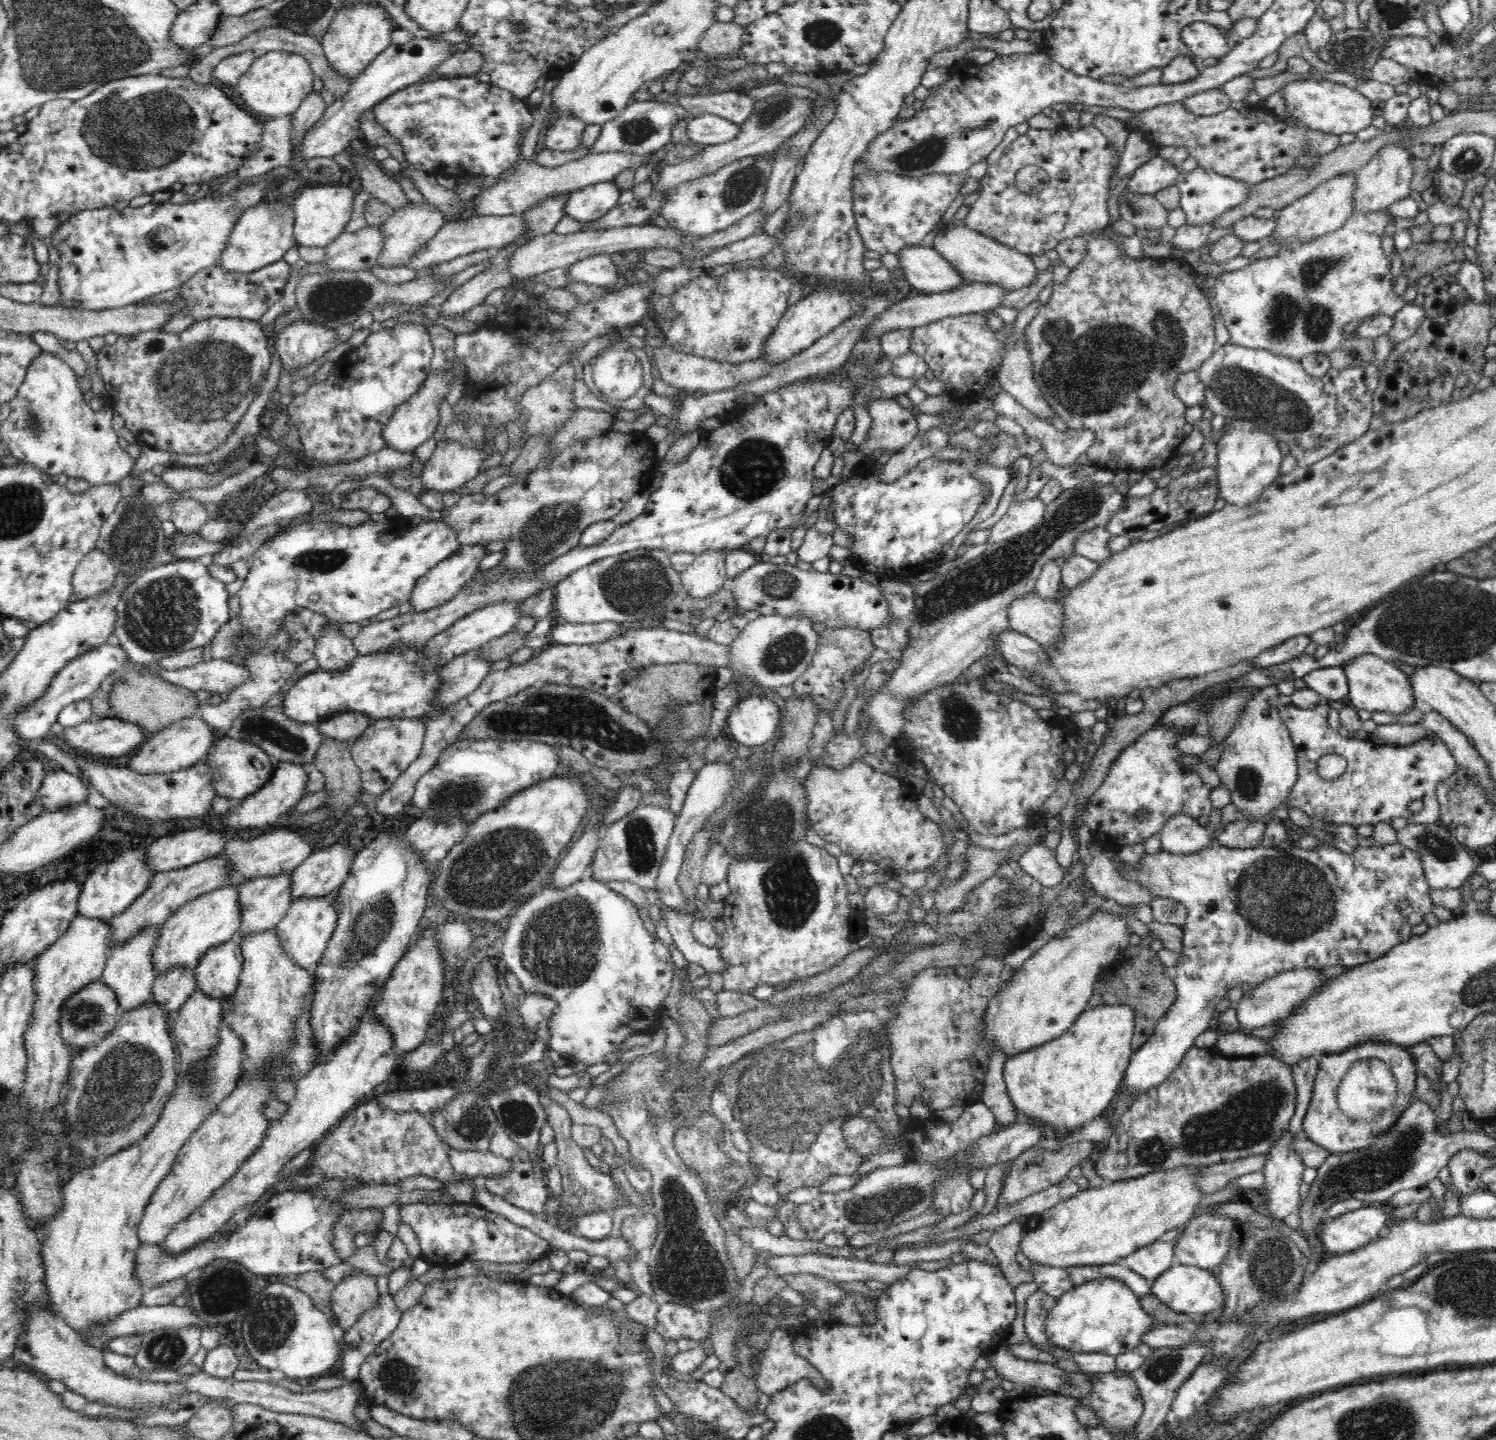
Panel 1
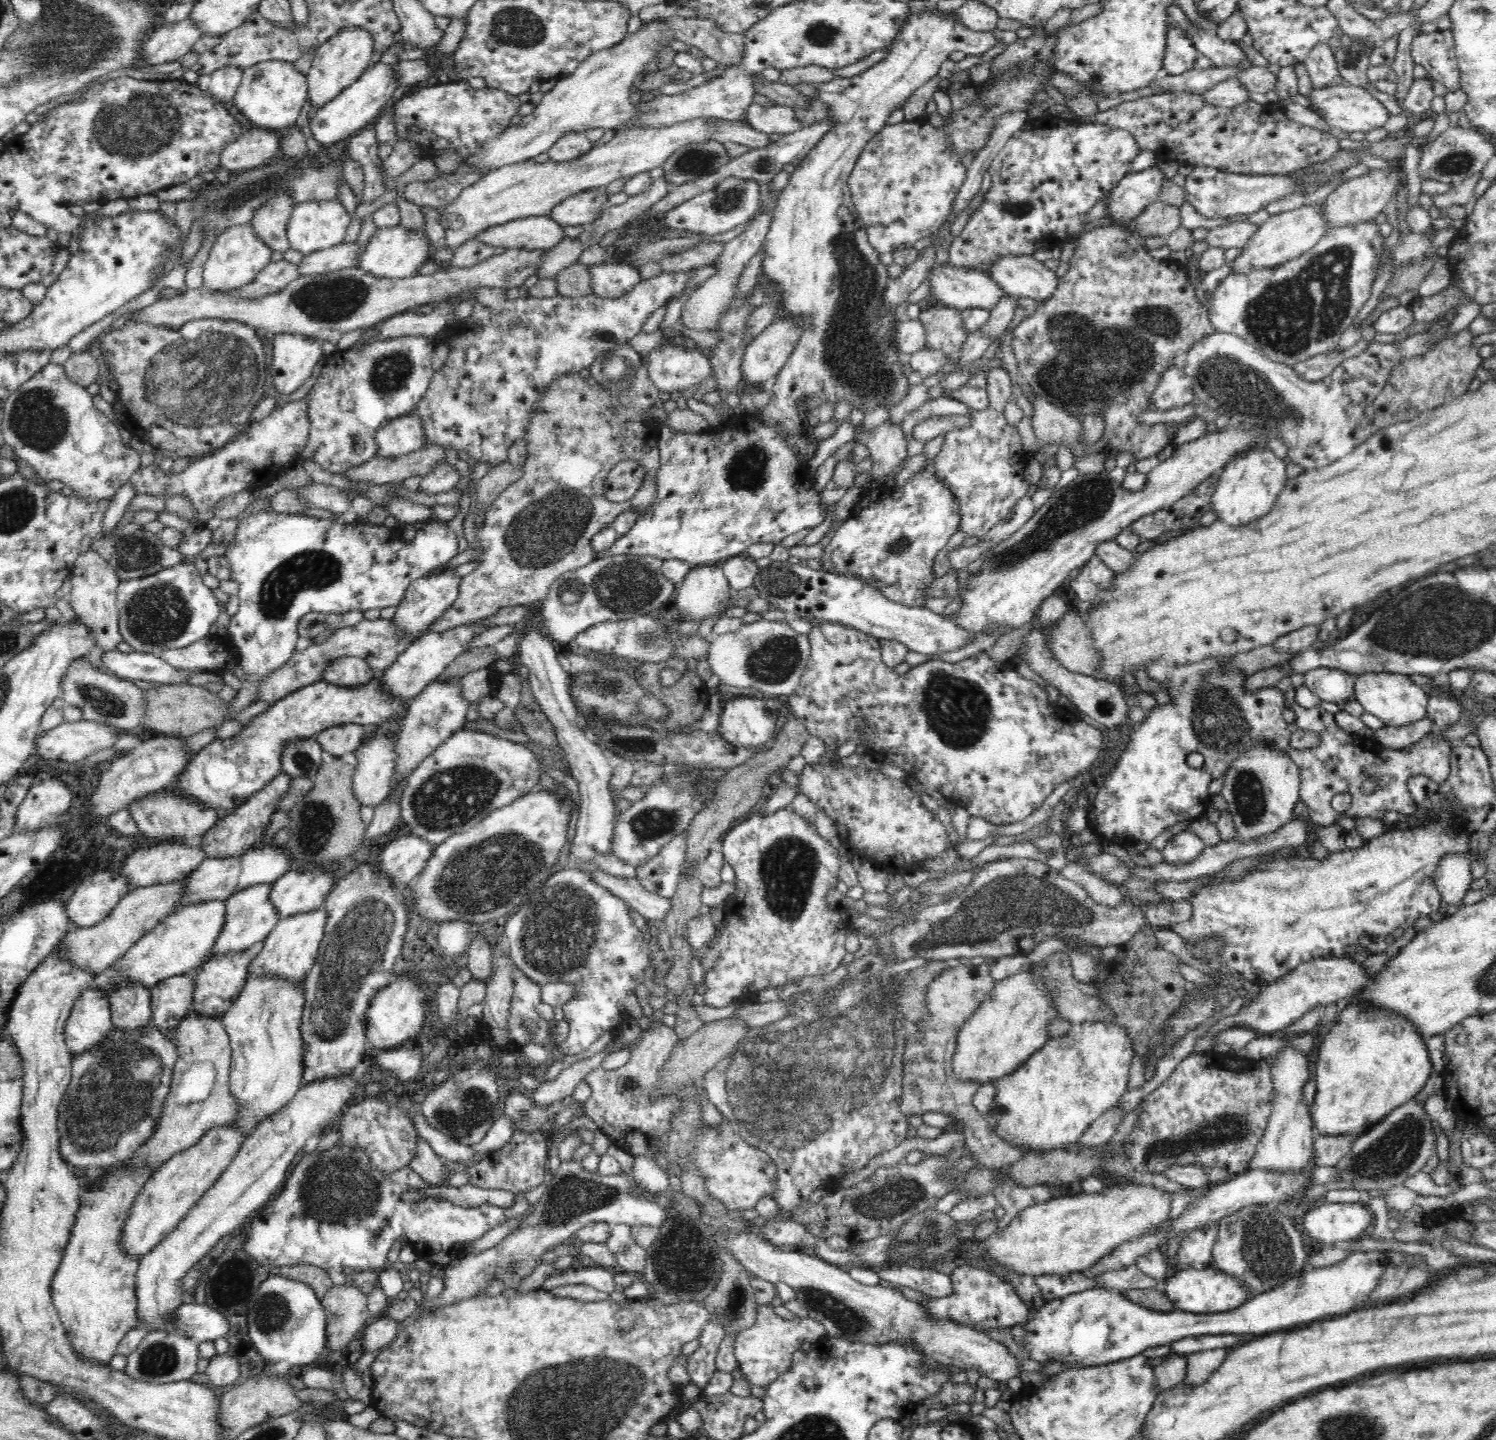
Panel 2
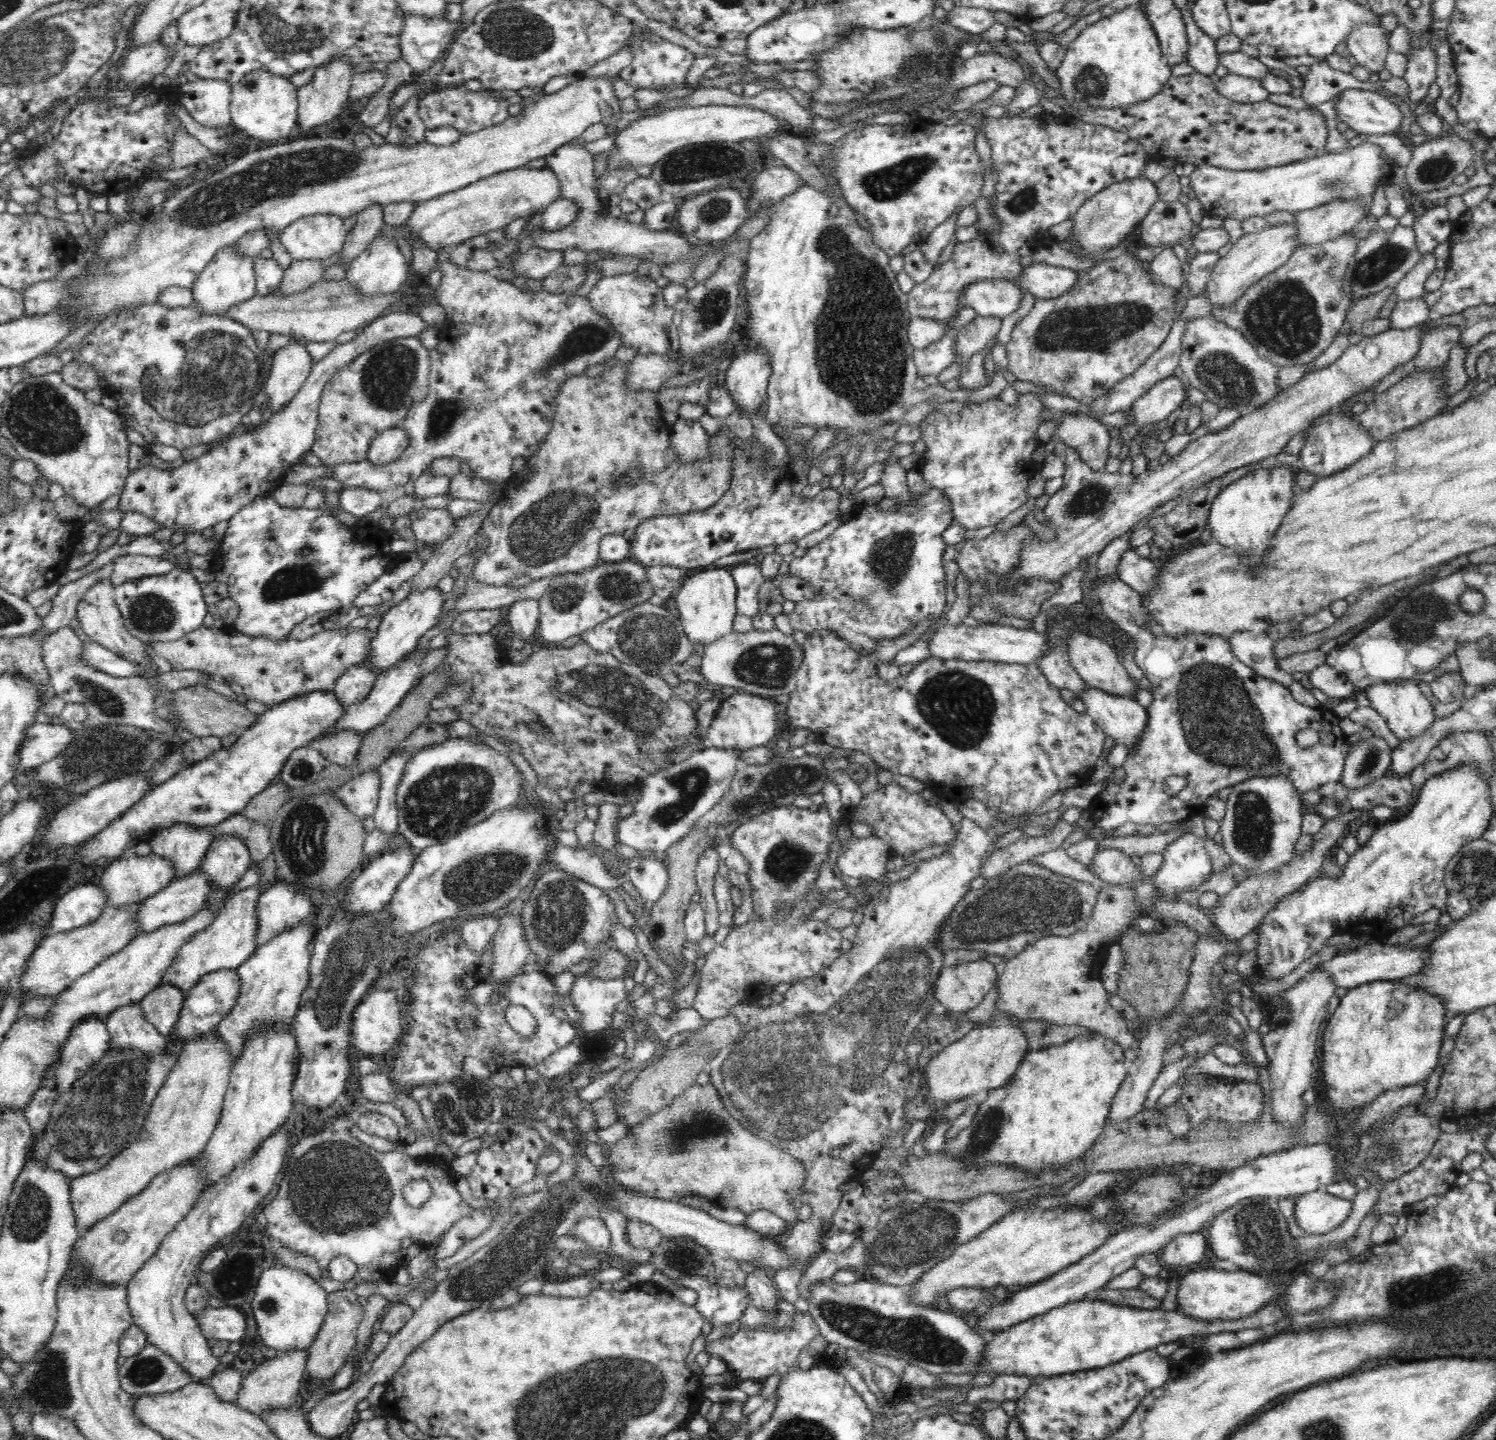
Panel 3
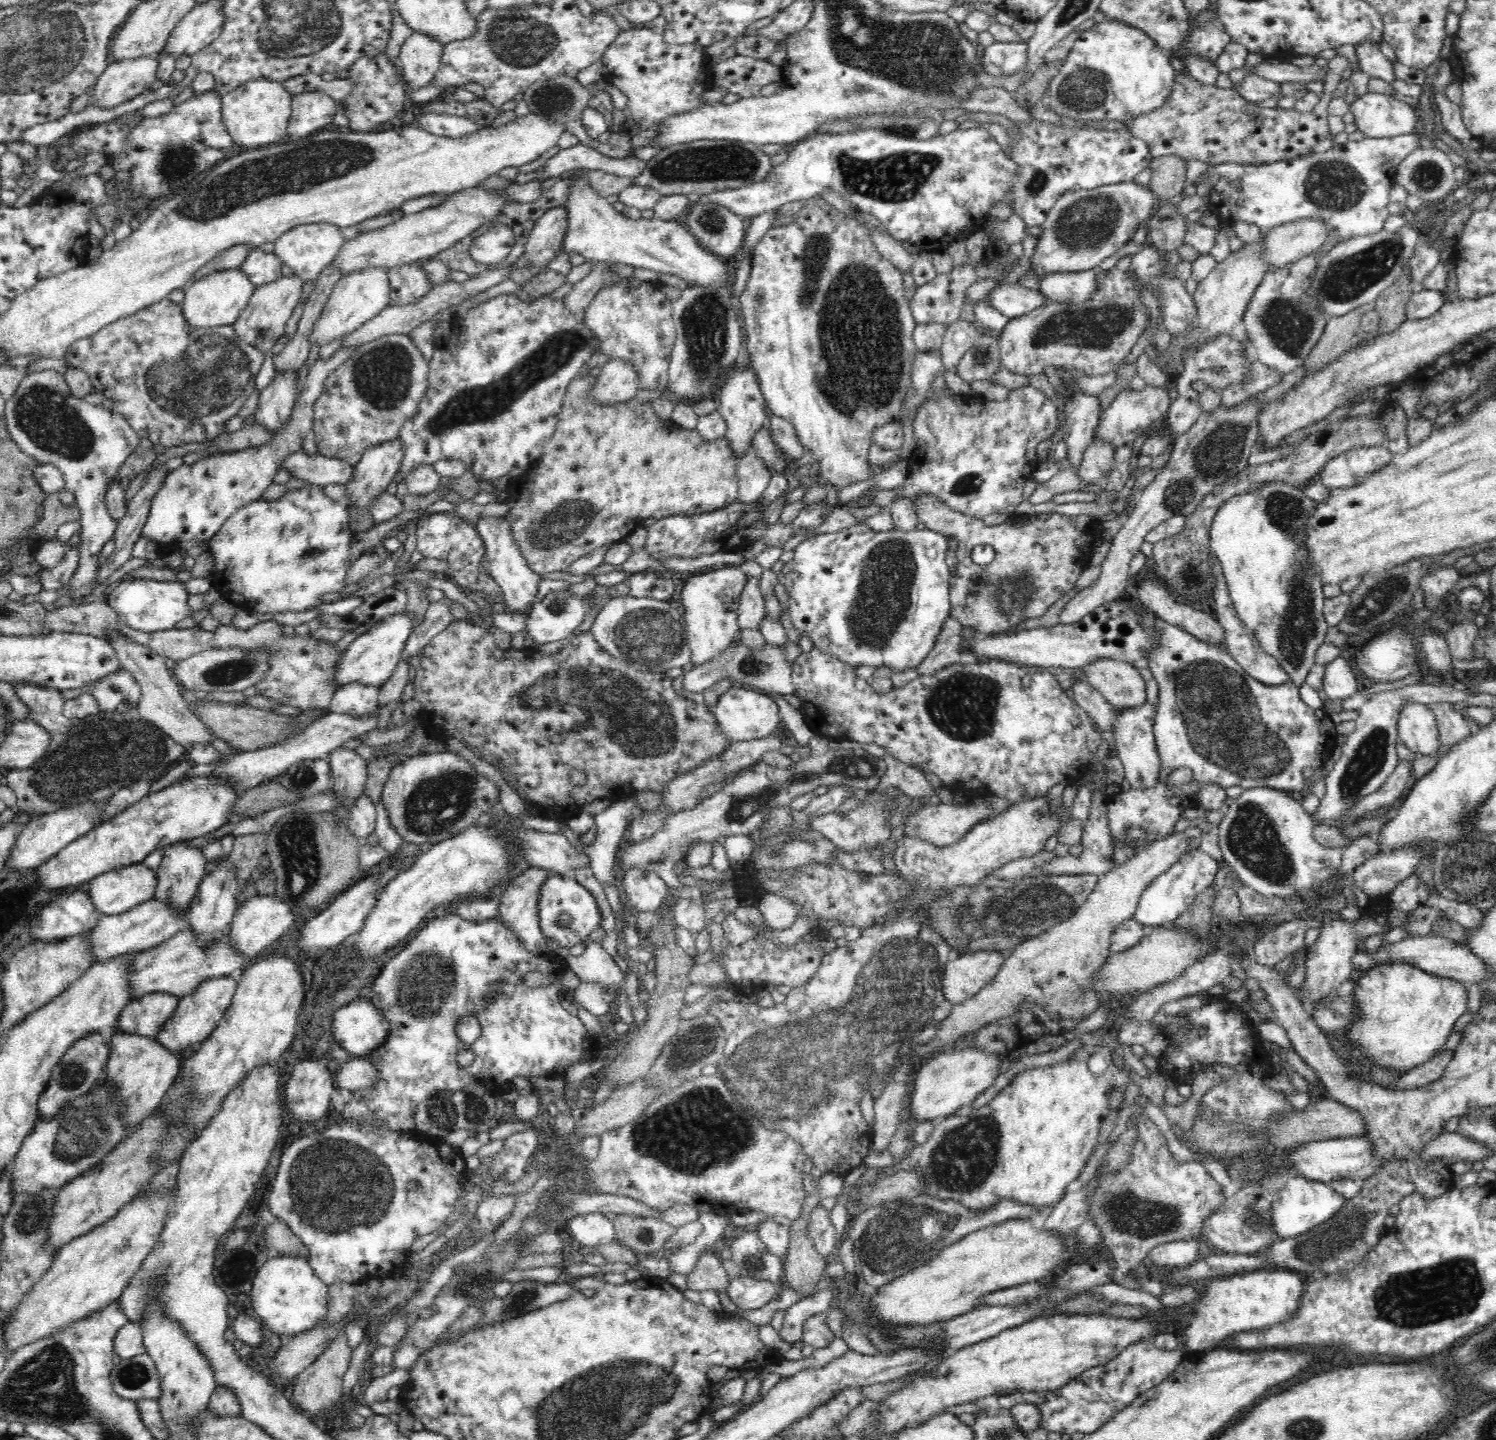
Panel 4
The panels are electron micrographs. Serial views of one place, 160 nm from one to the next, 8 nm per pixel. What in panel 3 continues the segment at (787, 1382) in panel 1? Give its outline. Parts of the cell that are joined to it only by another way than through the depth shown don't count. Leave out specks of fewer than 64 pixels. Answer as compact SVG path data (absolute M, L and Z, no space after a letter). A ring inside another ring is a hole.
M796 1311L793 1315L793 1325L780 1329L772 1329L772 1325L765 1325L766 1329L744 1329L740 1328L736 1333L728 1338L720 1338L711 1343L706 1342L705 1351L712 1356L719 1356L727 1364L728 1370L740 1381L752 1380L763 1382L768 1376L782 1372L786 1374L794 1364L802 1349L806 1349L808 1344L818 1336L818 1325L810 1313L800 1313Z

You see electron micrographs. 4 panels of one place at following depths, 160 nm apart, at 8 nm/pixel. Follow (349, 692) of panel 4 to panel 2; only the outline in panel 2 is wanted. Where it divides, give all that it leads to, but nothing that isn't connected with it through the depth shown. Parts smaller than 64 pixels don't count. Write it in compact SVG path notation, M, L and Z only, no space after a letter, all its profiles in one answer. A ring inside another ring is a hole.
M341 656L331 660L323 672L325 681L346 687L364 684L374 677L375 672L360 656Z

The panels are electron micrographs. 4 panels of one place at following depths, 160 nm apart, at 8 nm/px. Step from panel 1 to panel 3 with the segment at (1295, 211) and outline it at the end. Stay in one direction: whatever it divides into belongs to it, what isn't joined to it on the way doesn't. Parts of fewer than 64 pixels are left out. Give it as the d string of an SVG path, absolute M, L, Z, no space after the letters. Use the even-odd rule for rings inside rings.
M1293 222L1277 226L1268 225L1260 232L1242 235L1228 253L1219 260L1208 278L1204 291L1206 291L1206 299L1212 303L1212 309L1231 305L1246 292L1251 284L1287 264L1294 250L1298 248L1296 232L1298 229Z

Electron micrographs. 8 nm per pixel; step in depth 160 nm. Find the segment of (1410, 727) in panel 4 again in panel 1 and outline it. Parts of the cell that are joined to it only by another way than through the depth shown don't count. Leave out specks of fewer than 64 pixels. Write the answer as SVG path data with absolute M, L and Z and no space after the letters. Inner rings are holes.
M1366 653L1356 656L1342 665L1347 676L1349 694L1346 703L1359 710L1370 712L1388 712L1402 714L1407 708L1415 705L1415 696L1406 675L1398 667L1376 655Z

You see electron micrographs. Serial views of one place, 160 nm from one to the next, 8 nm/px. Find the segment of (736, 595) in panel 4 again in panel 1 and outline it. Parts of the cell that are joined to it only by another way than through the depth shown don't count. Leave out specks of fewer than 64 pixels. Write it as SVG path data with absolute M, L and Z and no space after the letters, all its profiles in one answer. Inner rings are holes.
M708 549L695 557L694 562L680 573L683 589L693 598L712 598L719 588L725 586L726 556L728 550Z

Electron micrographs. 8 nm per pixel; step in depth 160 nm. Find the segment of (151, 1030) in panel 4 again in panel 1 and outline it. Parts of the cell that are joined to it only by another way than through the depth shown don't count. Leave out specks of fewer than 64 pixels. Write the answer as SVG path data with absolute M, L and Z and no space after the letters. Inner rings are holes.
M170 968L158 975L153 987L153 1000L163 1009L165 1017L179 1012L197 987L195 972L188 968Z

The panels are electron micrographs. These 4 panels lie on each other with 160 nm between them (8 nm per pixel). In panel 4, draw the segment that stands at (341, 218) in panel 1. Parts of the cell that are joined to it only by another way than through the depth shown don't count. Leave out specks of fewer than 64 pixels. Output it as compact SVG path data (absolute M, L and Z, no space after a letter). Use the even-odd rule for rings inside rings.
M330 223L302 224L291 228L288 232L282 234L278 240L275 240L274 254L277 255L277 258L284 265L292 268L294 274L298 275L300 278L305 281L316 280L321 273L321 270L332 264L332 262L340 255L342 246L344 246L345 242L342 233L336 225Z

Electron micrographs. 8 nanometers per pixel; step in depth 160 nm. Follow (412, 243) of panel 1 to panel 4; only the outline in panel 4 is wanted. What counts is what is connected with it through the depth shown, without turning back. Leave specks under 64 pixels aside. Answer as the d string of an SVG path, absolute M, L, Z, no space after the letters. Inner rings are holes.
M366 267L354 273L342 275L342 278L333 286L332 294L320 318L314 322L314 328L308 336L310 344L317 342L321 347L345 334L352 334L376 314L380 314L388 306L388 302L390 302L390 279L388 279L387 268Z

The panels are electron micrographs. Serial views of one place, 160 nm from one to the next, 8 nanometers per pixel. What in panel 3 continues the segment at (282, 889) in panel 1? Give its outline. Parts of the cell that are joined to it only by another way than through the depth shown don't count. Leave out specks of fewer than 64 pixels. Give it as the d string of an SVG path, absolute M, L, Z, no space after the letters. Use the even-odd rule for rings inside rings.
M258 883L253 886L235 892L229 898L214 922L203 932L197 933L194 939L179 951L173 966L167 970L162 984L172 984L187 993L202 979L202 976L210 975L210 972L218 972L224 968L238 969L257 950L258 915L256 915L256 902L260 898L261 891Z

